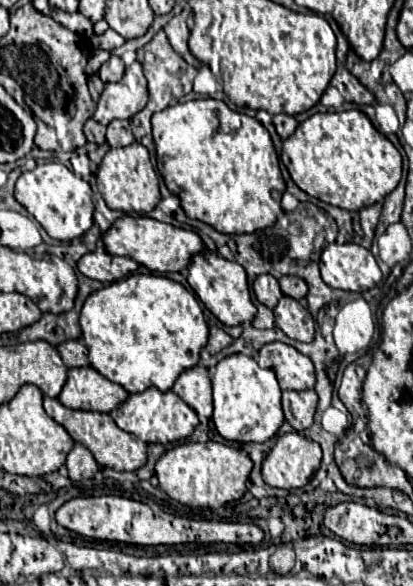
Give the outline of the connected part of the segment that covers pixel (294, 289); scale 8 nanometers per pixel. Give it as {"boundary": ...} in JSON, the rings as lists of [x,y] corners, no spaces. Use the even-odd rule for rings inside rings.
{"boundary":[[[280,277],[278,283],[280,283],[282,293],[292,297],[292,299],[302,299],[306,295],[306,291],[308,291],[306,283],[300,277]]]}

